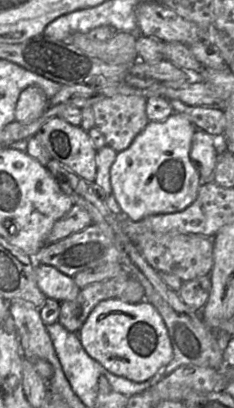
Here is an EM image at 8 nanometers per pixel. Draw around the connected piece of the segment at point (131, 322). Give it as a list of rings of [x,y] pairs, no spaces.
[[[115,298],[99,302],[88,315],[78,335],[87,354],[106,370],[138,383],[154,377],[173,357],[164,320],[146,300],[128,303]]]

